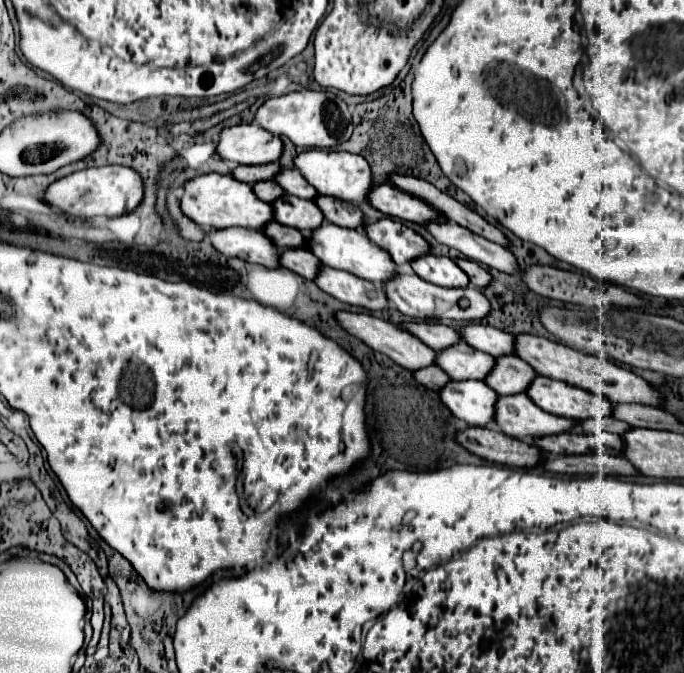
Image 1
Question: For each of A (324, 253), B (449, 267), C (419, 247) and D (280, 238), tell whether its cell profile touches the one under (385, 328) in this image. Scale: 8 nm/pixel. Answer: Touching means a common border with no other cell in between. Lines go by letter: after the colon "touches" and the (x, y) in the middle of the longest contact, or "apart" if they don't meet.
A: apart
B: apart
C: apart
D: apart

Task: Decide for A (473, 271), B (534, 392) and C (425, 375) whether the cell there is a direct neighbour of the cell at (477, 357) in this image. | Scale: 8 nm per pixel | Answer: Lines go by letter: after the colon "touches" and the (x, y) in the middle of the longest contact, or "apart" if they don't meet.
A: apart
B: apart
C: touches (443, 370)

